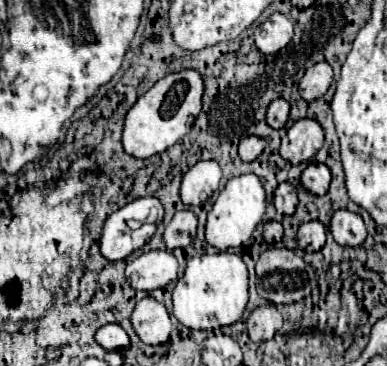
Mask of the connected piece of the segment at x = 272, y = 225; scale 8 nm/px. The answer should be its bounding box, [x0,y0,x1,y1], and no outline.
[263,221,283,245]

